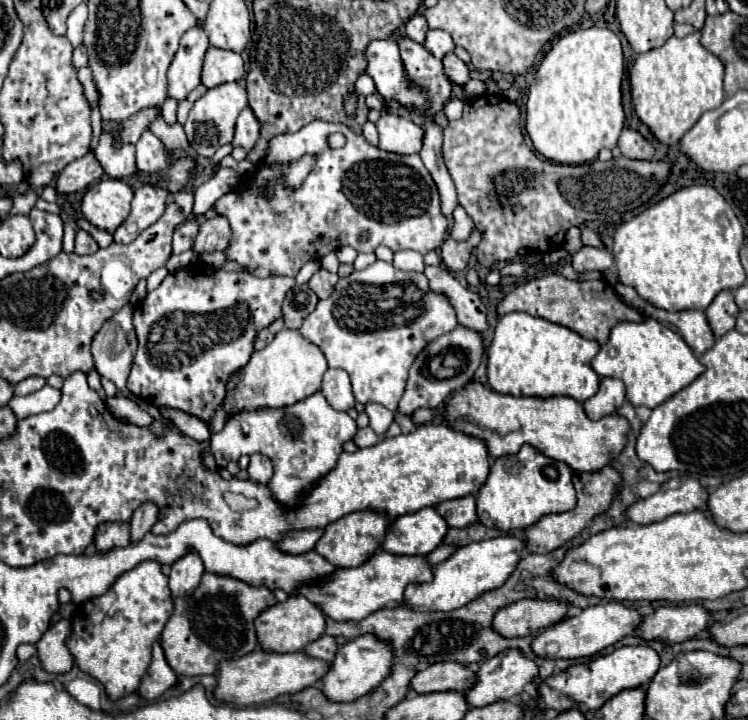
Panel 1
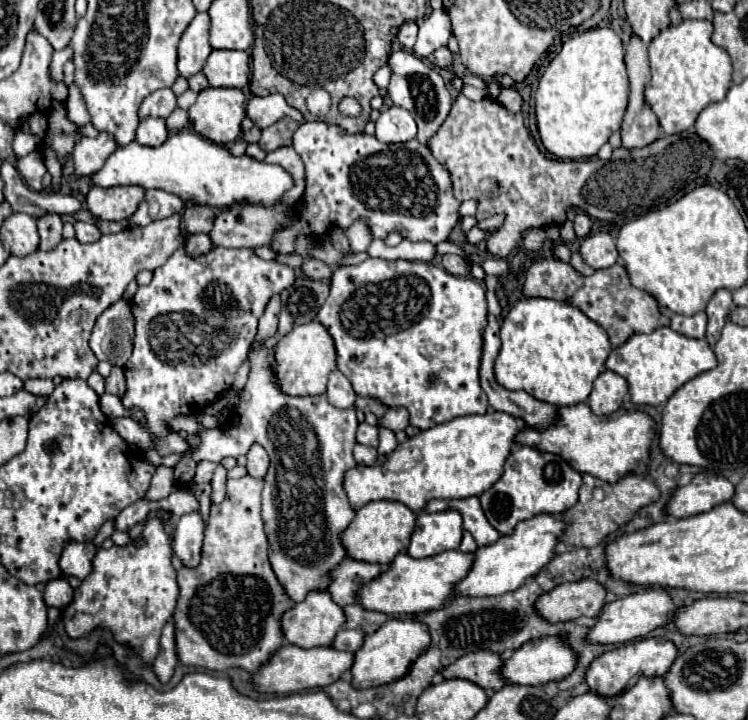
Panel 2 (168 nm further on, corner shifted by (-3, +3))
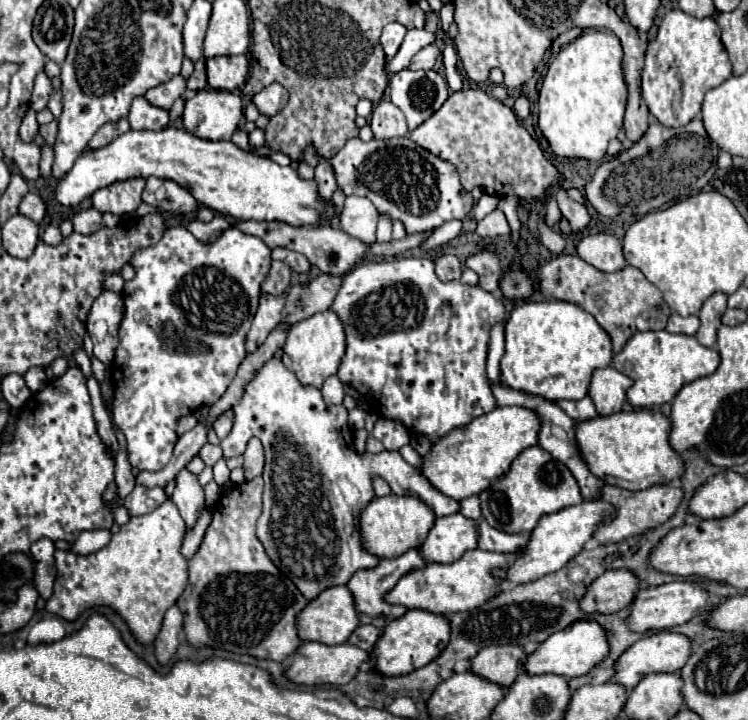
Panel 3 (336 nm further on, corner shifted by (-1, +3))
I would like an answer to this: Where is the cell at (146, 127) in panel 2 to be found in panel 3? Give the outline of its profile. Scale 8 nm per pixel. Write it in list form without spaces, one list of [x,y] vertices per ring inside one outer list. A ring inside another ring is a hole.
[[[137,96],[133,100],[127,118],[133,130],[161,130],[169,124],[169,112],[149,104],[145,96]]]

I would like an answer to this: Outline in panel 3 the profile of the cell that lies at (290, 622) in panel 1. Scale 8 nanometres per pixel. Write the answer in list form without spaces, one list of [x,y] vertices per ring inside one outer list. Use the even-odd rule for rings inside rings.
[[[333,586],[311,600],[297,618],[301,640],[315,640],[323,644],[343,644],[359,626],[359,610],[355,608],[355,598],[347,586]]]

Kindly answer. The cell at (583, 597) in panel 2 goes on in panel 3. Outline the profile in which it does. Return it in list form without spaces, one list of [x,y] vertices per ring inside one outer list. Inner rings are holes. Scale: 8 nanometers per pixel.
[[[607,570],[587,588],[587,594],[581,600],[581,608],[585,612],[615,614],[633,604],[637,590],[639,580],[631,570]]]

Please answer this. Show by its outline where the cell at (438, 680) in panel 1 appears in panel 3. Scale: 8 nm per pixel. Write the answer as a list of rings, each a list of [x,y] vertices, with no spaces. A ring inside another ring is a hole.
[[[491,644],[483,648],[475,658],[471,670],[499,686],[509,688],[521,674],[521,666],[527,660],[527,652],[517,644]]]

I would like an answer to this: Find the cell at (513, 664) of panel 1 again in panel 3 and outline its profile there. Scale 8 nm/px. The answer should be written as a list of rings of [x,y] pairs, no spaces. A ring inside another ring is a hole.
[[[579,620],[577,624],[571,624],[569,628],[555,632],[545,642],[541,642],[539,650],[529,654],[525,660],[525,670],[529,674],[559,674],[565,678],[575,678],[587,674],[591,668],[603,662],[603,658],[609,654],[609,636],[607,630],[595,622],[595,620]]]

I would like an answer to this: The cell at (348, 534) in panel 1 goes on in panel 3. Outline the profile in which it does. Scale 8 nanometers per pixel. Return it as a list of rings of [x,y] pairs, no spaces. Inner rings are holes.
[[[389,494],[383,498],[375,498],[361,514],[361,536],[365,548],[379,558],[395,558],[411,548],[419,548],[433,526],[435,516],[433,510],[413,496],[397,496]]]

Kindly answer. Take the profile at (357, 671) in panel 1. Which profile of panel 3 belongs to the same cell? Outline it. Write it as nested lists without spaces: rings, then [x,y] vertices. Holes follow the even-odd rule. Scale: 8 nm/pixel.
[[[407,610],[405,616],[391,620],[379,642],[375,644],[375,658],[377,666],[375,670],[385,676],[401,676],[409,674],[417,668],[423,668],[425,664],[433,662],[443,650],[445,644],[449,644],[449,620],[441,614],[433,614],[429,610]]]

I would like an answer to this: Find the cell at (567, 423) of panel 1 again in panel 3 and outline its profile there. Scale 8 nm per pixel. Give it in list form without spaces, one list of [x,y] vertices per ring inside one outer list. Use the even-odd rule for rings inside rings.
[[[653,410],[617,412],[577,424],[577,442],[589,470],[611,486],[631,492],[647,490],[657,484],[679,480],[685,474],[685,462],[669,444],[671,422],[665,414]]]

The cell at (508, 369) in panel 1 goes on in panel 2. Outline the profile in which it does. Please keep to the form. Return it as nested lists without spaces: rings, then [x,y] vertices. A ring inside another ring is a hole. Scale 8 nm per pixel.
[[[523,298],[501,322],[501,350],[495,360],[495,378],[507,390],[525,390],[547,404],[569,406],[587,400],[595,378],[605,370],[605,358],[609,352],[611,344],[607,332],[589,320],[579,308],[549,298]]]

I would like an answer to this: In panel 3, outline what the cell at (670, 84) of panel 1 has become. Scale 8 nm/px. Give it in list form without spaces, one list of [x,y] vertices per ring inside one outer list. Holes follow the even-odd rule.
[[[679,8],[665,12],[657,38],[649,44],[643,68],[643,100],[649,112],[663,126],[685,126],[703,104],[707,90],[719,86],[731,76],[731,62],[721,42],[721,30],[713,18],[693,18]]]

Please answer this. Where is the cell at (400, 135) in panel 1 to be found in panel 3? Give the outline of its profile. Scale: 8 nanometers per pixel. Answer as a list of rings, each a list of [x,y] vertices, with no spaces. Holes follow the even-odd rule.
[[[383,100],[373,108],[371,130],[373,130],[373,136],[381,138],[381,140],[405,136],[409,132],[405,114],[395,104],[391,104],[389,100]]]

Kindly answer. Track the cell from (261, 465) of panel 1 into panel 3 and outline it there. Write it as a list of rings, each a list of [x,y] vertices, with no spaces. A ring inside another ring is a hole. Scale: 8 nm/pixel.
[[[251,438],[249,444],[247,444],[247,450],[243,454],[245,458],[245,478],[247,480],[253,480],[255,476],[259,476],[263,472],[263,446],[261,446],[261,440],[259,438]]]

